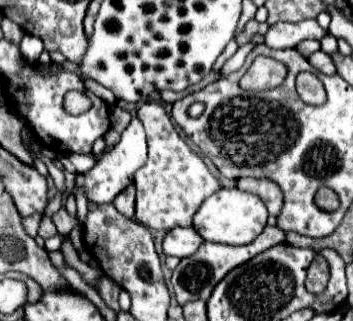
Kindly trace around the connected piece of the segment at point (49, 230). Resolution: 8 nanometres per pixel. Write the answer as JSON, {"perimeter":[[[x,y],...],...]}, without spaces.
{"perimeter":[[[43,215],[40,227],[38,230],[38,235],[41,236],[44,240],[56,235],[58,232],[53,224],[51,218]]]}

